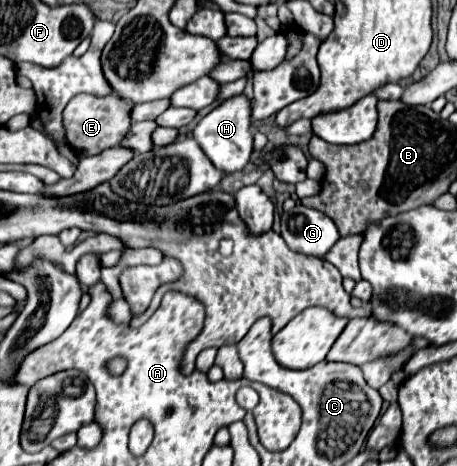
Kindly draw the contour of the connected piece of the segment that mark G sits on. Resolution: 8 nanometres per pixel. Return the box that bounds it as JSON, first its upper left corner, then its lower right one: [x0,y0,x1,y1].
[281,200,339,256]

